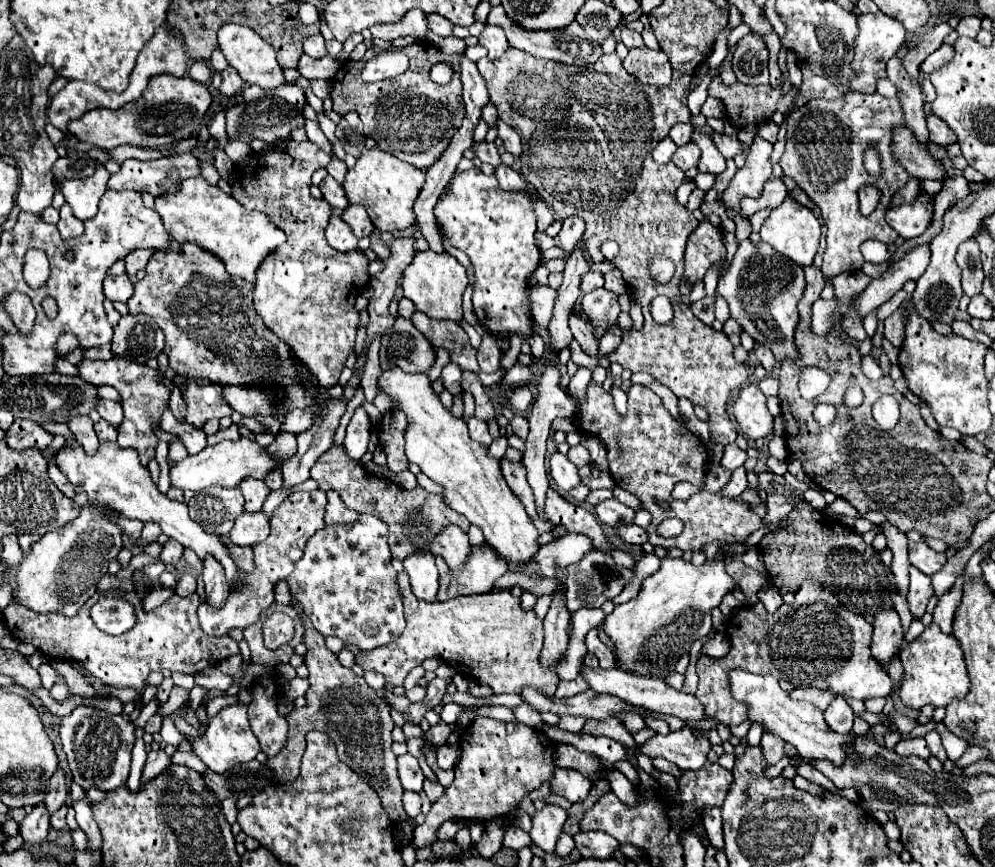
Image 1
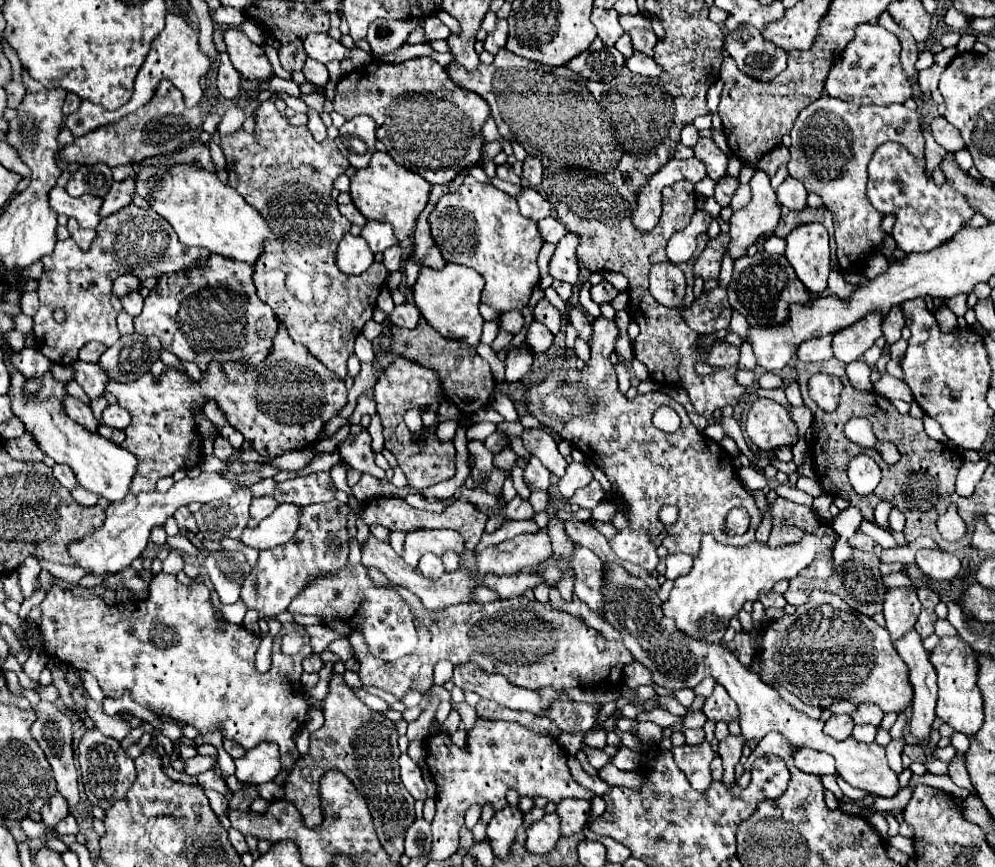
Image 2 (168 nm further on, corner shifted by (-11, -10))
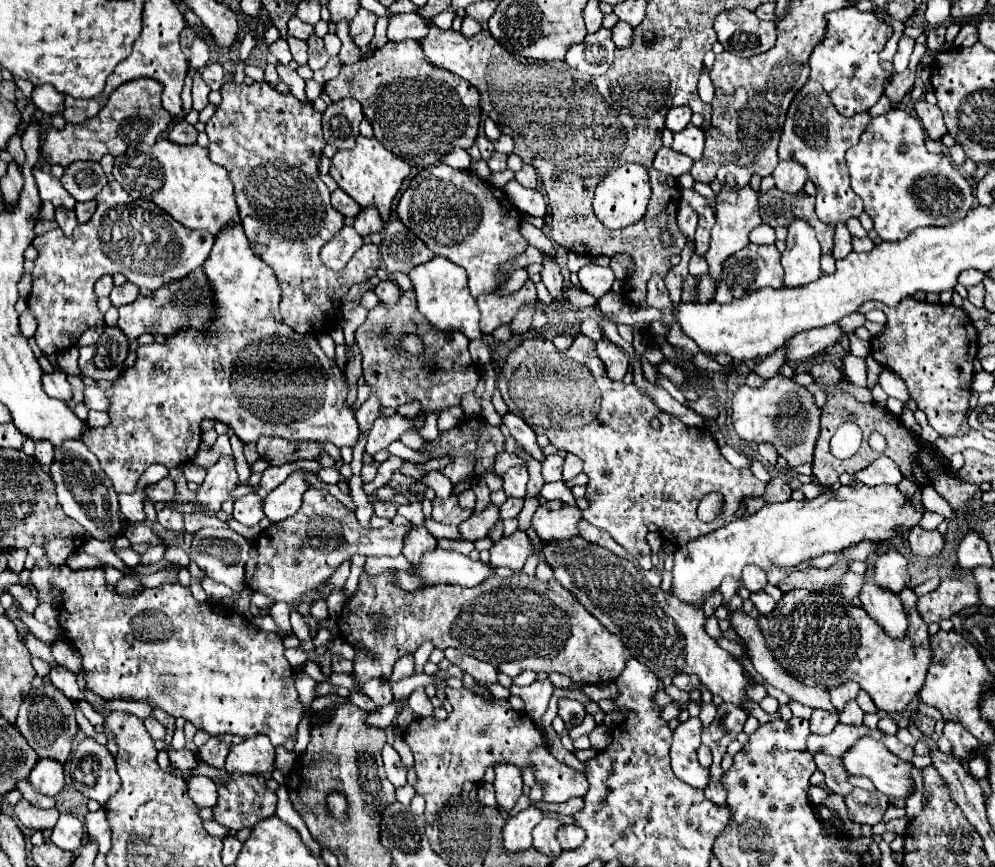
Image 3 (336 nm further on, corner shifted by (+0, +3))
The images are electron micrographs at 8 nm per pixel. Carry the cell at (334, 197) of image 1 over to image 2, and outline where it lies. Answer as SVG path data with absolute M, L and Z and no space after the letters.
M339 194L339 198L337 198L337 204L339 204L339 210L341 210L341 214L351 222L351 224L357 224L357 226L363 226L367 220L363 218L363 214L355 208L355 204L353 204L353 200L351 200L351 196L349 194Z

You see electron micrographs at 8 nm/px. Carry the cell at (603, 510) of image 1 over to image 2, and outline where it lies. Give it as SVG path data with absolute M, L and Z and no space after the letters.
M599 502L591 512L593 512L593 520L595 522L611 524L613 522L613 516L617 514L617 508L615 508L613 502Z

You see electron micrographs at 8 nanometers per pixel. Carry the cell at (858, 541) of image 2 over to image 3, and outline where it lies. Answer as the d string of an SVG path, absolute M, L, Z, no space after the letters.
M852 481L848 485L842 485L838 491L822 493L816 499L804 499L794 501L788 499L784 503L770 503L764 505L760 511L746 519L736 519L728 523L726 527L720 527L716 533L708 533L696 541L690 541L688 545L680 547L674 557L674 597L686 603L702 605L704 597L708 597L726 575L738 577L742 575L742 567L748 563L756 563L764 571L770 569L770 565L798 565L810 557L818 557L822 553L830 551L842 551L850 545L856 545L860 541L888 541L896 537L898 533L906 533L912 525L916 525L922 519L924 511L918 511L912 505L912 499L906 497L896 485L876 485L868 487L860 481Z

